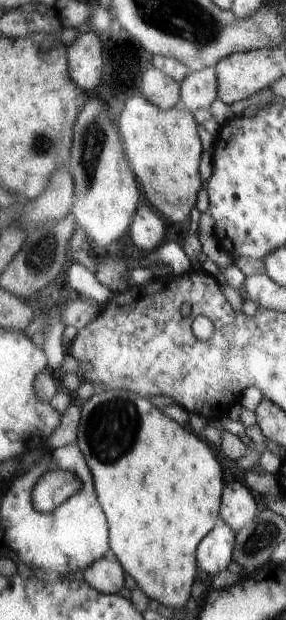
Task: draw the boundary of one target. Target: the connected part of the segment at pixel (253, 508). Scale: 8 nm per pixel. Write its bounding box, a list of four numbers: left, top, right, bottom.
[222,479,260,533]

